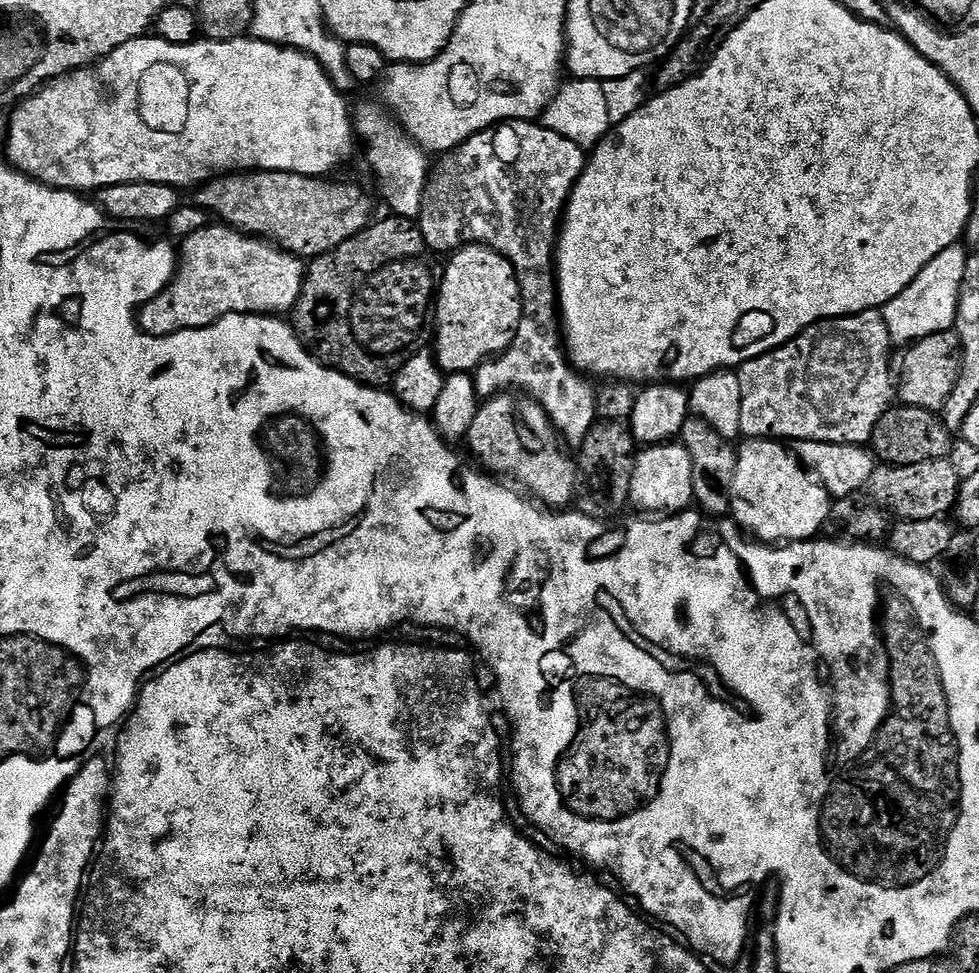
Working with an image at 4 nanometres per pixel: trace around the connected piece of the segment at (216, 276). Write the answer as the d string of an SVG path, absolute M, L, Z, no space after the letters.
M209 226L203 228L198 234L190 234L190 238L186 238L178 248L178 267L175 276L172 277L171 284L159 292L151 302L144 305L138 313L138 323L140 331L145 332L148 336L173 336L175 332L191 332L197 328L208 328L212 324L217 324L224 316L230 314L288 314L296 307L300 292L304 289L304 273L306 264L301 257L292 255L291 252L281 252L275 244L268 243L267 240L259 239L255 236L245 236L243 232L236 231L235 228L227 226Z

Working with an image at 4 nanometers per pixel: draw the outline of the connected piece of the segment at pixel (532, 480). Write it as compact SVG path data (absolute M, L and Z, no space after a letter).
M515 391L502 392L499 396L485 399L474 414L474 422L470 422L467 444L472 451L471 459L485 473L496 478L513 476L521 489L529 488L533 492L531 495L549 510L568 510L573 507L577 499L577 461L568 457L569 449L537 400Z

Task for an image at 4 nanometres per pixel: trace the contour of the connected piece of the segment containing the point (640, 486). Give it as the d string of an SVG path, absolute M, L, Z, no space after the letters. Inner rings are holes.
M669 442L645 447L637 451L635 462L628 495L633 509L641 508L644 514L679 514L693 507L694 466L683 444Z

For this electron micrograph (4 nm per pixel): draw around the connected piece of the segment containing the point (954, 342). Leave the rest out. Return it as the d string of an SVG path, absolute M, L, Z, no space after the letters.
M954 330L939 332L930 338L922 338L903 349L904 357L898 364L898 400L901 405L910 408L921 408L939 413L944 407L946 398L958 382L962 370L962 342Z

